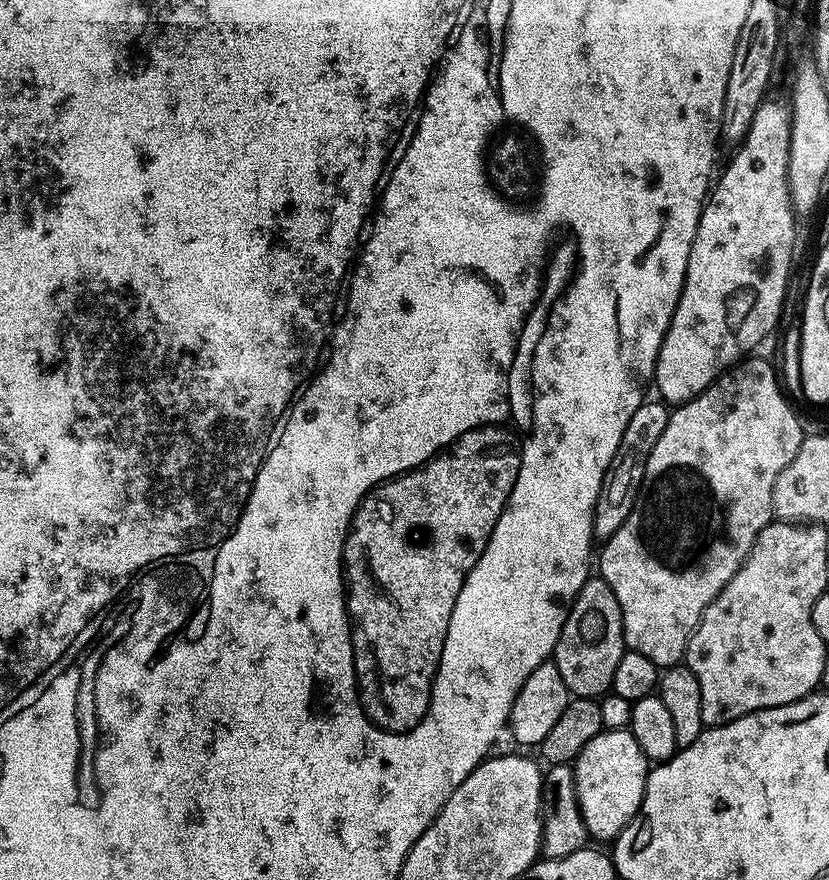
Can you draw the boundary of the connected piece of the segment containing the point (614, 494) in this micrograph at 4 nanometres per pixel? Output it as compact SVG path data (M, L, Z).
M645 402L634 410L634 418L630 418L630 426L626 426L626 434L622 434L622 442L618 442L618 450L610 462L608 472L600 487L600 493L596 499L596 509L592 519L592 531L597 541L609 540L630 518L632 507L635 506L640 496L640 483L646 474L646 462L650 458L650 450L654 450L654 442L662 438L662 430L666 430L670 408L664 404L651 404Z

